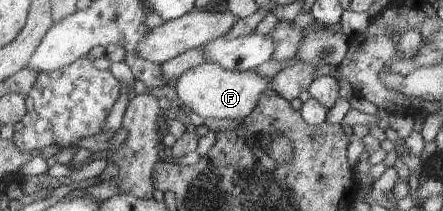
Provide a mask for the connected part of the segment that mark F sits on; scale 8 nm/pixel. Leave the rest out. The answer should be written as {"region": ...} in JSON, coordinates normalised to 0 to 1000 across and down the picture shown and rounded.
{"region":[[[463,299],[415,341],[397,389],[400,460],[456,559],[521,564],[549,573],[585,502],[587,455],[607,422],[612,379],[573,336],[524,336],[485,299]]]}

